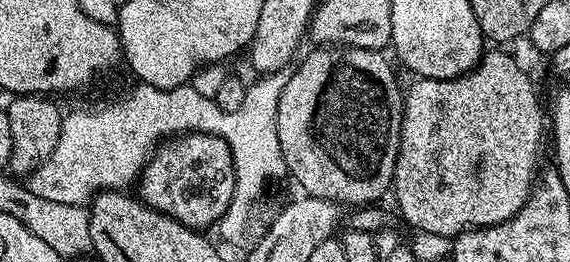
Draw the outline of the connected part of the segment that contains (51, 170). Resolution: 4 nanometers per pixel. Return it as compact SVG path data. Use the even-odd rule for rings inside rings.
M290 62L275 72L259 76L247 86L244 103L237 111L224 111L213 97L197 93L189 83L170 89L140 83L128 96L108 107L67 112L55 150L29 174L26 186L42 199L86 205L100 192L131 186L155 147L165 139L189 132L216 135L225 139L233 153L235 176L232 203L218 221L216 231L234 245L251 246L260 231L255 220L256 205L268 183L276 175L285 174L276 117L280 95L296 69L297 64Z

